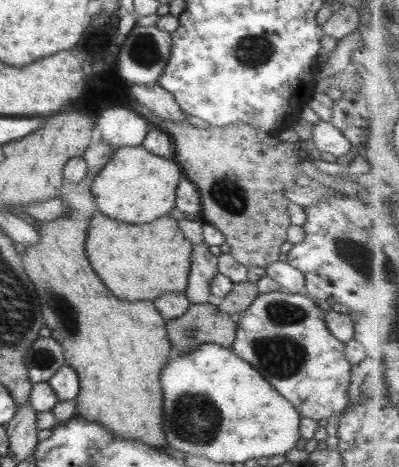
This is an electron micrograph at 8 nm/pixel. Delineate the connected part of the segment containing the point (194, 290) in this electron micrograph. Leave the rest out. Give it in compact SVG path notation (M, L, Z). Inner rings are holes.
M205 242L195 244L191 248L191 262L187 276L187 286L184 294L190 304L207 304L209 280L217 274L217 257L209 253L209 246Z

